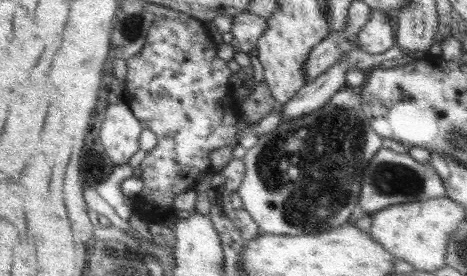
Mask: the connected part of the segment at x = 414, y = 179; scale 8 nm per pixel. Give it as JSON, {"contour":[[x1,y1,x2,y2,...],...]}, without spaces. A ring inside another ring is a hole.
{"contour":[[382,147,368,161,362,174,364,178,361,183,359,205,368,215,392,205,448,198,444,181,438,176,434,166,414,160,409,153,397,153,390,148]]}

